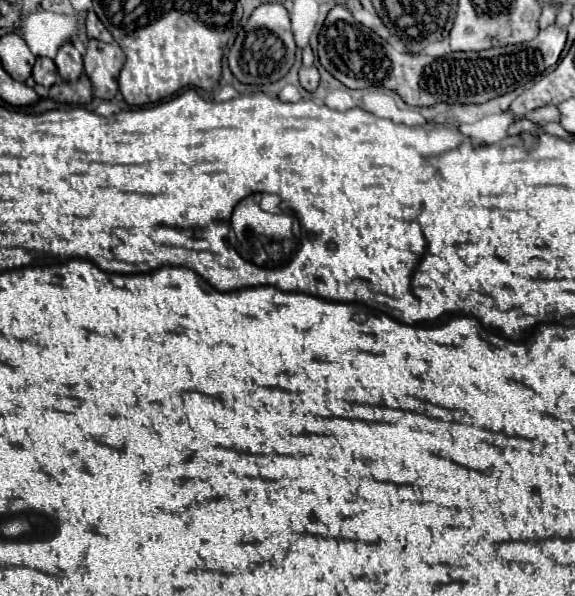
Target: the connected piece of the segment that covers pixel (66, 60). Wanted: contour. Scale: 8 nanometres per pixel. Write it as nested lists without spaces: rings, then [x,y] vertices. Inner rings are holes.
[[[66,42],[58,48],[58,54],[54,58],[58,74],[62,76],[62,80],[66,82],[76,82],[82,74],[82,56],[80,52],[74,48],[72,42]]]

